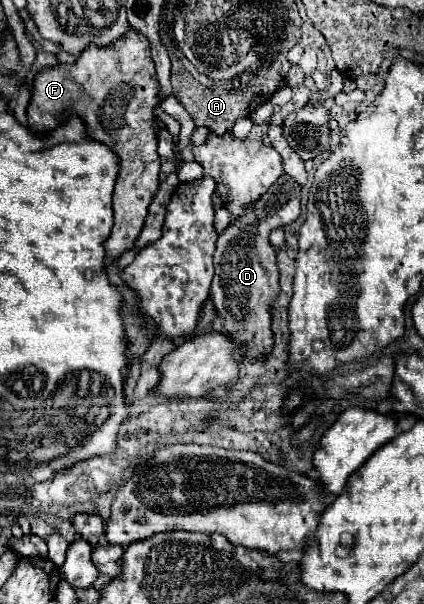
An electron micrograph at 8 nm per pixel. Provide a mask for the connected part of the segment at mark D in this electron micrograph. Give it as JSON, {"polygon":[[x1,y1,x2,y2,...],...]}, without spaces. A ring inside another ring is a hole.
{"polygon":[[282,174,268,192,264,192,258,202,254,202,252,206,248,206,244,210,242,216,238,216,236,220,232,220,226,230,220,234,218,242,216,242,216,252,214,252,214,280,212,280,212,288,210,288,210,296,212,302,224,322,224,332,228,332,236,342,246,344,248,352,246,352,246,360,250,356,262,356,268,354,272,350,272,330,270,330,270,322,272,322,272,304,274,300,278,300,280,294,280,270,278,270,278,262,276,262,276,252,272,250,272,244,268,240,270,232,274,228,284,228,286,224,294,222,300,216,300,184,294,182,288,174]]}

